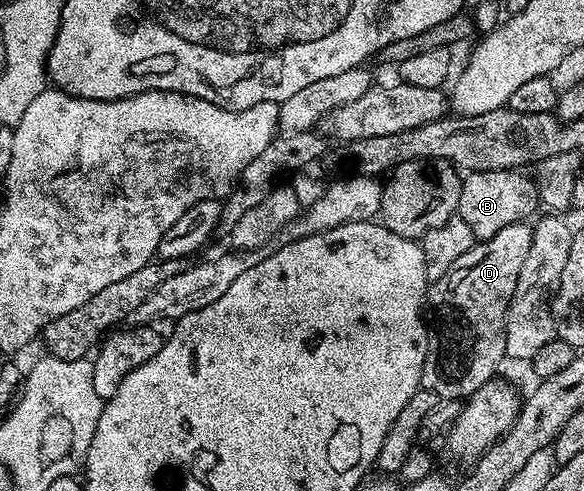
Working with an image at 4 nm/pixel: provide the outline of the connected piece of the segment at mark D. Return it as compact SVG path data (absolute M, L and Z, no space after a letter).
M527 221L515 222L511 226L507 226L498 231L492 238L480 240L472 249L465 251L465 255L461 255L461 259L457 259L457 263L453 263L453 267L449 267L449 271L441 280L434 282L426 290L425 305L429 310L429 316L425 321L425 352L423 354L423 376L421 378L422 388L433 391L440 399L449 401L459 401L472 397L484 383L492 380L496 376L495 373L499 369L499 364L505 361L507 357L507 348L505 347L505 319L509 311L509 303L513 299L513 295L517 291L517 279L521 275L521 271L525 267L525 259L529 259L529 247L533 243L533 228Z

